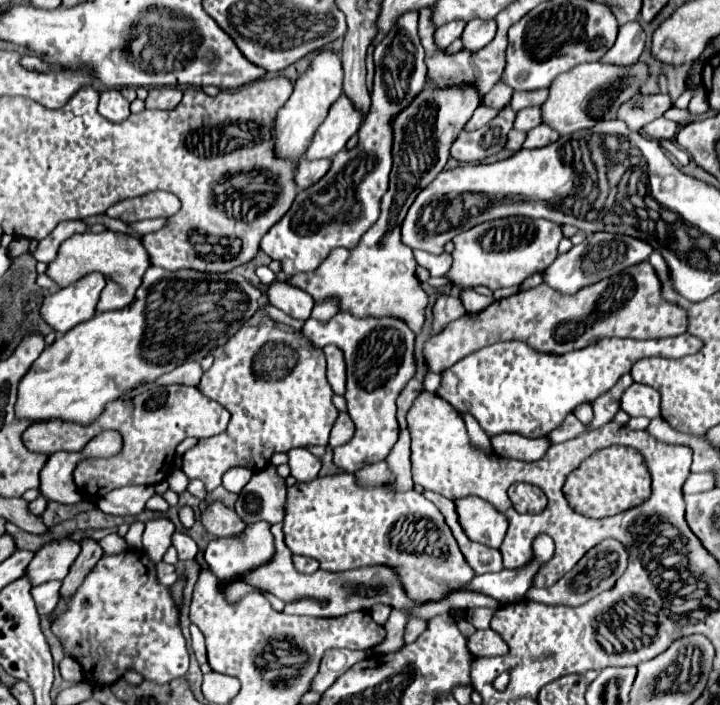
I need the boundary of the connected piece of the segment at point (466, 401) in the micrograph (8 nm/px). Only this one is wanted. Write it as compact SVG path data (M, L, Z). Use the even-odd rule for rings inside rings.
M682 333L668 339L600 339L586 349L546 355L530 349L520 341L506 341L488 345L472 355L460 359L456 365L440 373L438 397L450 401L458 411L472 413L488 437L502 433L520 433L524 437L544 437L554 431L568 413L574 411L584 401L594 401L616 381L632 369L632 365L642 357L684 357L696 353L702 341ZM674 353L674 355L660 355Z

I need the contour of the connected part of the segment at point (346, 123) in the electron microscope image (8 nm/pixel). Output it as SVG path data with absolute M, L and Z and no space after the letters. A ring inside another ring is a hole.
M342 95L332 105L328 117L320 125L320 129L316 131L316 137L310 143L304 157L308 161L332 159L338 151L344 149L348 139L360 129L360 121L362 121L360 113L352 107L350 99Z

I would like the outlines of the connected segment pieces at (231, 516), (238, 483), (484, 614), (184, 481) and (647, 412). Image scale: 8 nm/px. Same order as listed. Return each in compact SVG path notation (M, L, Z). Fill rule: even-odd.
M210 501L200 519L206 531L216 537L230 537L244 531L246 527L246 523L232 509L226 509L220 501Z
M236 467L236 469L230 469L228 473L224 473L222 485L224 485L224 489L228 489L232 493L240 493L242 487L250 481L250 477L252 477L252 469Z
M468 609L466 619L468 619L476 629L488 629L492 615L494 615L494 609Z
M182 469L175 470L170 477L168 477L167 481L169 488L178 494L182 493L182 491L186 491L186 487L188 487L188 477L184 475Z
M634 383L622 395L622 411L626 411L630 417L658 417L660 393L648 385Z

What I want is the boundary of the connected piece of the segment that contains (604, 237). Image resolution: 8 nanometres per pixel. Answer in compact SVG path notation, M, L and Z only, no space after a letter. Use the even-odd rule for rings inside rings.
M592 233L584 239L584 243L574 245L568 253L558 255L556 261L542 275L544 275L544 283L552 285L552 289L560 293L578 293L578 289L594 285L630 265L646 261L650 253L652 247L646 241L626 235L614 235L614 233Z

